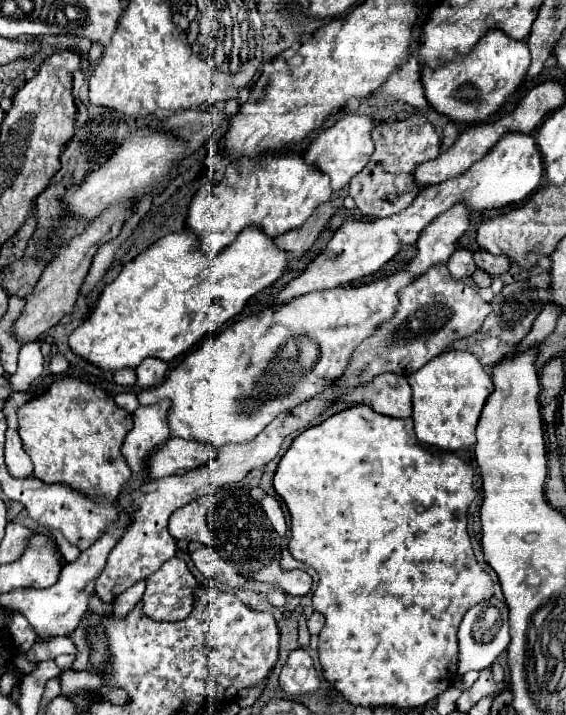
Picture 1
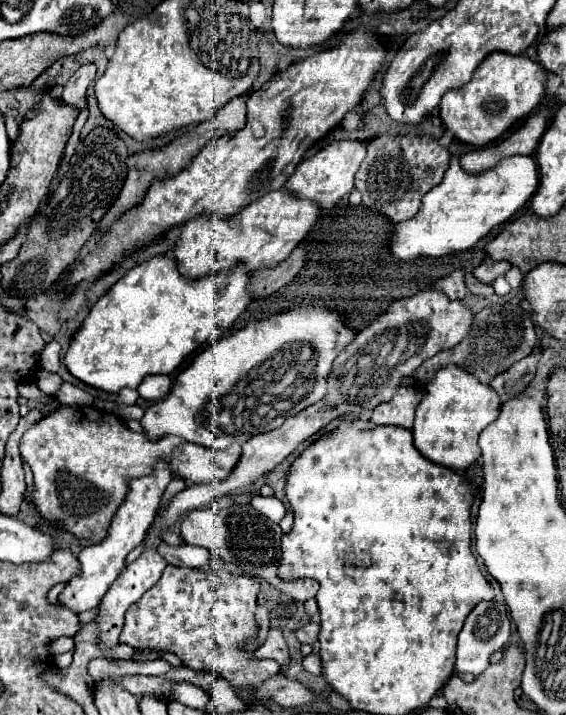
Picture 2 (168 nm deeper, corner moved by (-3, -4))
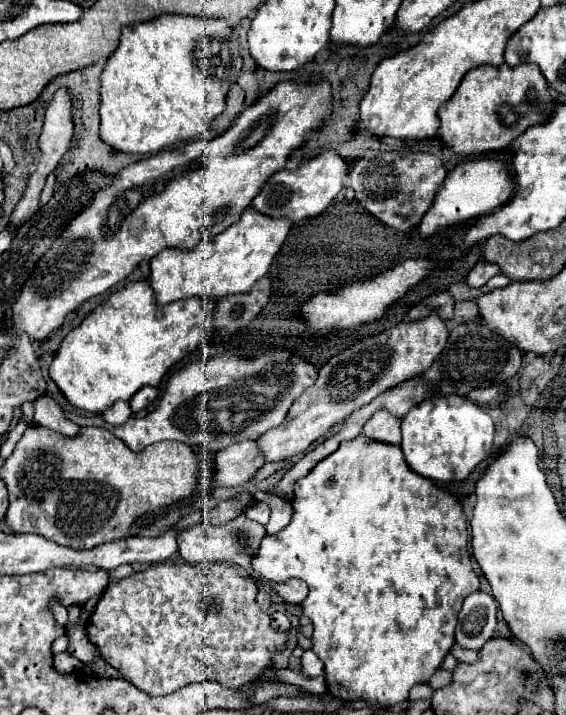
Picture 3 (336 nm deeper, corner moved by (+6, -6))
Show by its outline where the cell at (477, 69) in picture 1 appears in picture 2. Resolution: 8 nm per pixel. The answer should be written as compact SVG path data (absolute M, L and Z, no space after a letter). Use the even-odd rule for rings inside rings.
M492 53L474 71L470 83L458 91L450 91L442 97L440 119L456 139L474 147L486 147L500 139L514 123L530 117L546 95L546 79L536 77L540 65L524 55Z

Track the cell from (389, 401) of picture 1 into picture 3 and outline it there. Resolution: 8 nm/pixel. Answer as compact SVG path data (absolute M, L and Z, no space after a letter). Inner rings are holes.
M379 409L363 427L363 433L383 443L401 443L401 419L387 409Z

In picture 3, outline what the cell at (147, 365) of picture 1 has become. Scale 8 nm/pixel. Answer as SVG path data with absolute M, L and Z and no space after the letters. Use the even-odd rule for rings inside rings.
M143 387L131 397L129 405L131 405L133 413L137 413L137 411L145 409L147 405L151 405L155 399L157 399L157 387Z

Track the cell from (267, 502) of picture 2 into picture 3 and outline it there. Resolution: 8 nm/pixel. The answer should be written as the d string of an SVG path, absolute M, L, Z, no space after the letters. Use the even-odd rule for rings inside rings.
M253 503L253 505L249 505L245 509L245 515L249 519L261 523L261 525L267 525L267 521L269 521L269 507L265 503Z

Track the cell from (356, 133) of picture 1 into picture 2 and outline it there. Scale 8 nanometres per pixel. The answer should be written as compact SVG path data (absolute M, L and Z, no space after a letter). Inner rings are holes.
M334 141L322 151L318 151L314 157L304 159L296 171L290 175L290 179L284 183L284 191L294 193L296 197L310 199L320 209L334 207L344 195L348 195L354 189L354 173L358 171L362 159L366 157L366 145L360 141Z

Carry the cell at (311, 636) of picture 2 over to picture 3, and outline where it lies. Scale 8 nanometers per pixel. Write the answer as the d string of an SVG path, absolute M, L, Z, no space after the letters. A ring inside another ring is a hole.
M167 561L111 585L89 617L87 633L101 649L103 659L121 671L121 677L135 681L139 689L145 689L145 693L155 697L199 681L219 681L221 685L235 689L261 677L273 665L273 657L285 649L289 639L289 631L279 633L269 627L269 615L257 607L255 595L255 581L249 575L241 575L235 567L221 563L189 565Z

